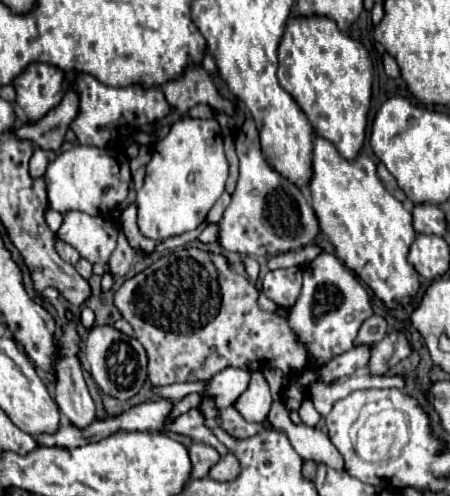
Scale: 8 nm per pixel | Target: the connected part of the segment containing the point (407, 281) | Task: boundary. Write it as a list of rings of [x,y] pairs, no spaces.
[[[315,136],[311,170],[311,206],[319,218],[321,232],[335,246],[337,258],[369,284],[389,308],[409,304],[419,290],[419,276],[407,262],[407,252],[417,232],[411,226],[411,212],[381,184],[375,162],[367,154],[347,160],[329,140]]]

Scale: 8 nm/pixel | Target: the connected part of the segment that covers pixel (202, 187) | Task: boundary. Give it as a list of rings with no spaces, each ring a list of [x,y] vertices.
[[[195,118],[179,120],[171,126],[169,134],[163,140],[159,140],[155,146],[157,148],[153,150],[153,158],[147,164],[145,184],[137,192],[137,208],[139,208],[137,224],[143,236],[153,240],[167,240],[171,236],[179,236],[179,234],[195,230],[207,218],[207,212],[225,190],[229,164],[223,152],[221,128],[213,118],[211,120],[195,120]]]

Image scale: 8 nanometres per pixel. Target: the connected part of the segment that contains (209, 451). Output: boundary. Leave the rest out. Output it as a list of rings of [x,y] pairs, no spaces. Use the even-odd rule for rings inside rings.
[[[193,442],[187,450],[191,454],[191,464],[193,464],[191,478],[203,478],[203,476],[207,476],[209,468],[221,458],[215,448],[211,448],[207,444],[201,444],[201,442]]]

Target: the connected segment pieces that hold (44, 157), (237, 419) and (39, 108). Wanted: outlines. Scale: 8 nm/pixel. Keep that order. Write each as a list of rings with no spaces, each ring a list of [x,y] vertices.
[[[35,148],[33,156],[31,156],[31,164],[29,164],[29,174],[33,178],[39,178],[45,174],[49,162],[55,158],[55,152],[51,150],[43,150],[43,148]]]
[[[229,406],[227,410],[219,410],[217,418],[219,418],[219,426],[233,438],[249,438],[249,436],[255,436],[265,426],[269,426],[269,422],[259,422],[259,424],[245,422],[243,416],[233,406]]]
[[[31,64],[13,86],[17,90],[17,100],[13,104],[19,124],[39,122],[49,110],[53,110],[63,100],[65,74],[49,64]]]

